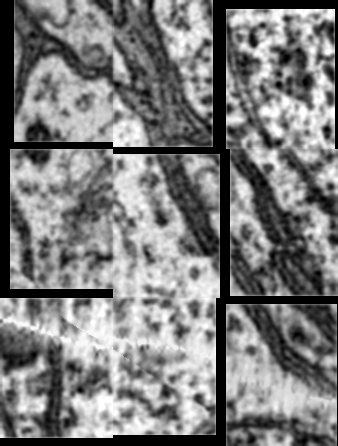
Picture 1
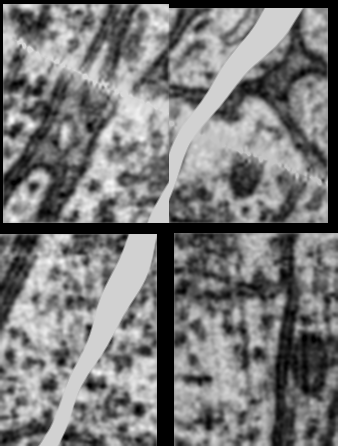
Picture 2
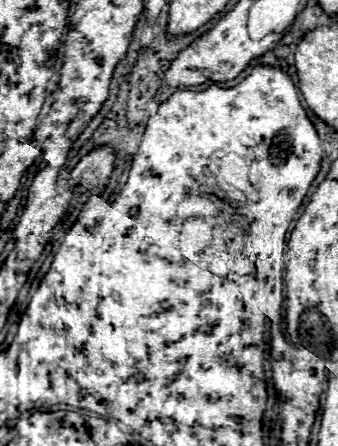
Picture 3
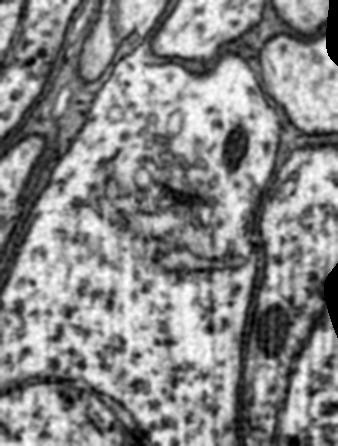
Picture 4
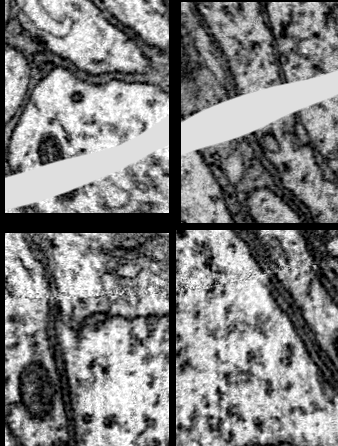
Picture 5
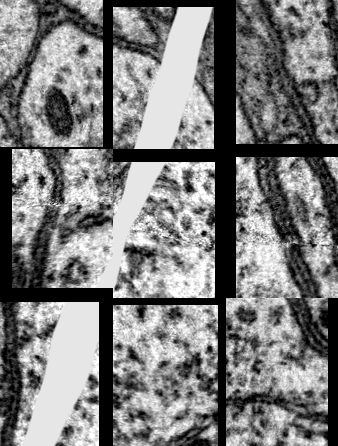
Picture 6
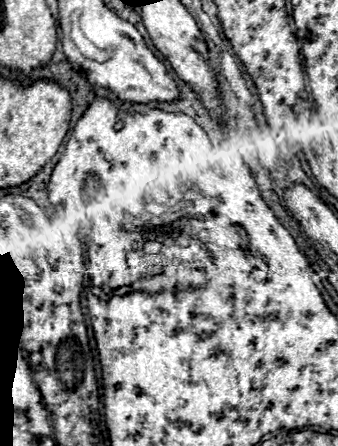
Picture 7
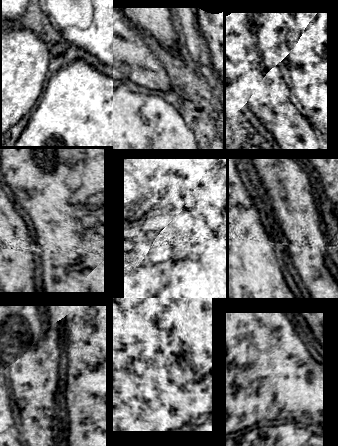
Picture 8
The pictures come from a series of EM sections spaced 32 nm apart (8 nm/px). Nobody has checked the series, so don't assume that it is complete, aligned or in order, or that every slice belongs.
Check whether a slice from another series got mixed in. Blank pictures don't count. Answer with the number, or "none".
none

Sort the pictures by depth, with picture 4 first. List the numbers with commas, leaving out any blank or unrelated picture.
4, 2, 7, 5, 6, 8, 3, 1

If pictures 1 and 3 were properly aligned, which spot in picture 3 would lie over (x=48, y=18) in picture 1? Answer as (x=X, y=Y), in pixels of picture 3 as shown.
(x=269, y=29)

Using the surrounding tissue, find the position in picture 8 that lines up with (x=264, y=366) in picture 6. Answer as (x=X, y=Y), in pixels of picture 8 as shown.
(x=268, y=390)

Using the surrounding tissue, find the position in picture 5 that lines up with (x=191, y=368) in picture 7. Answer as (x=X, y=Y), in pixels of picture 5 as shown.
(x=159, y=389)

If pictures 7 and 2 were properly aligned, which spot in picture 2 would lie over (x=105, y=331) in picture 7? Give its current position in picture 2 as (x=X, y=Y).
(x=270, y=330)

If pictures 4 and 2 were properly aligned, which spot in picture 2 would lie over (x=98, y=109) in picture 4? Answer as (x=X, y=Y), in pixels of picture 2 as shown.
(x=99, y=148)

